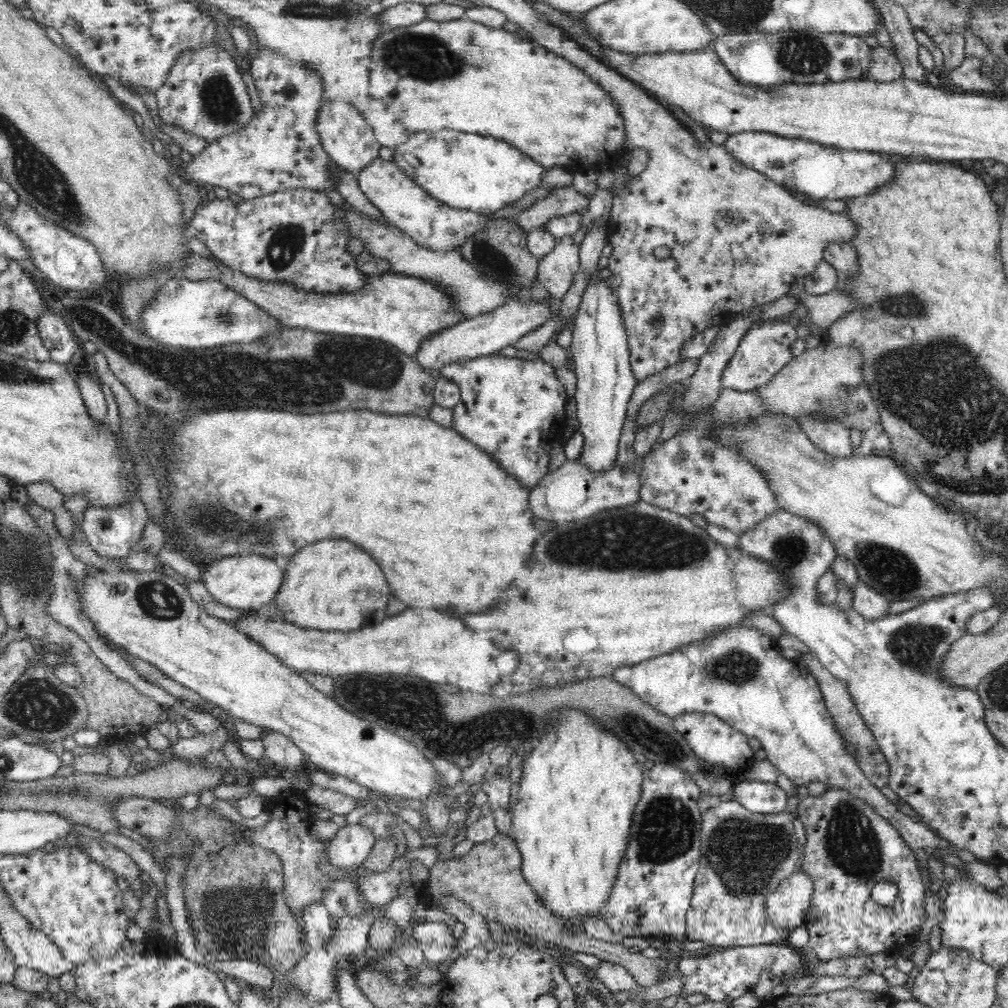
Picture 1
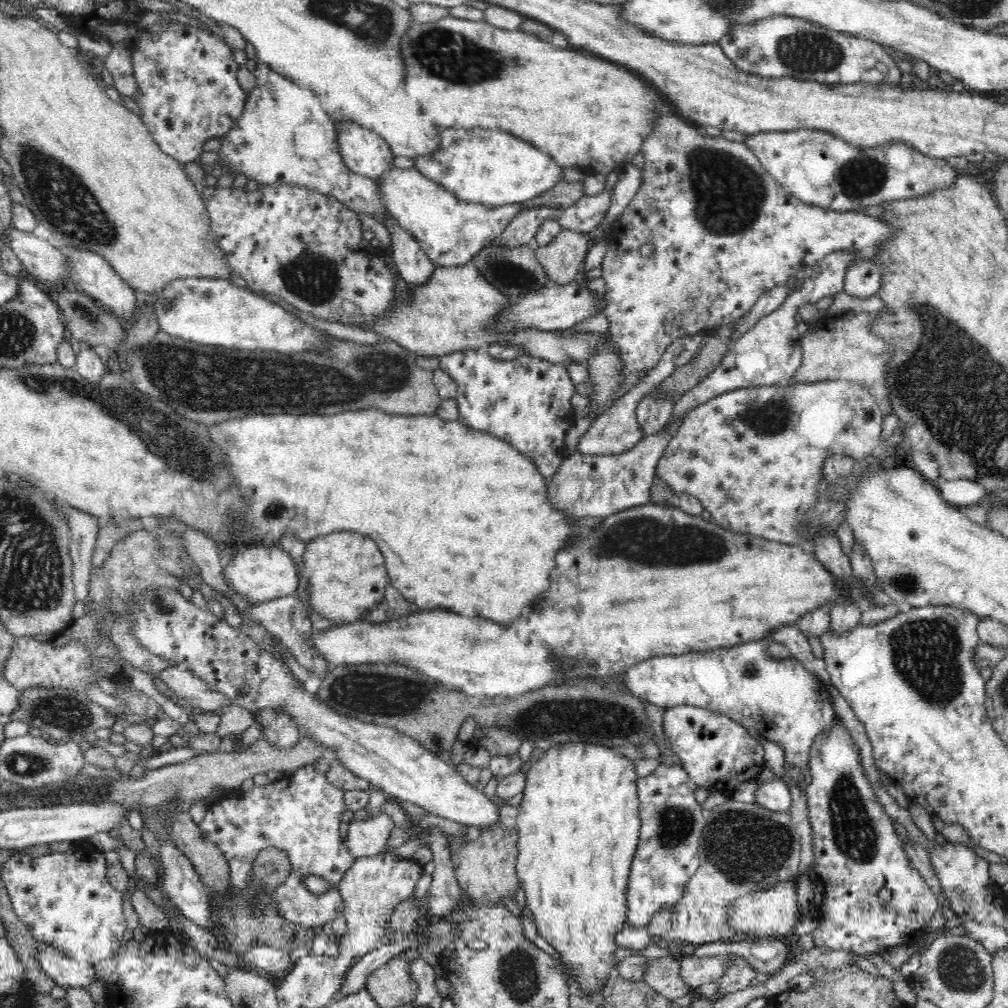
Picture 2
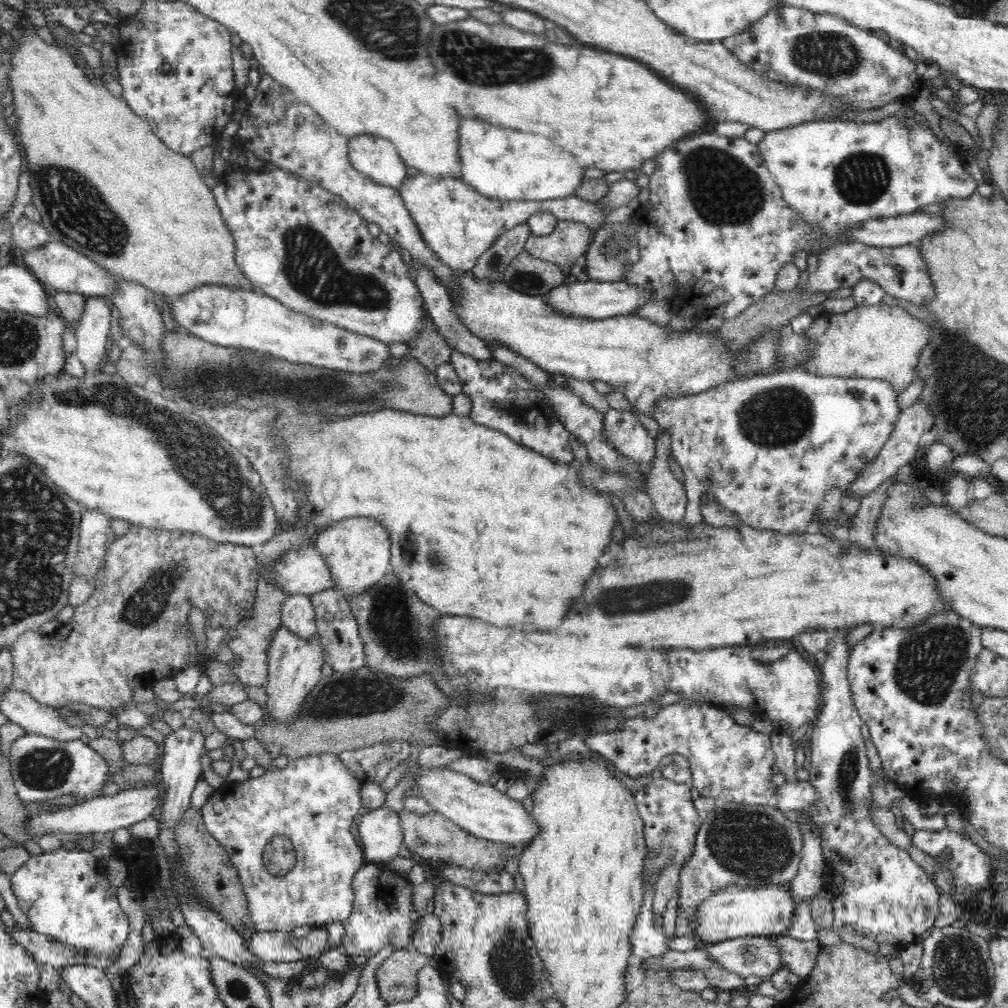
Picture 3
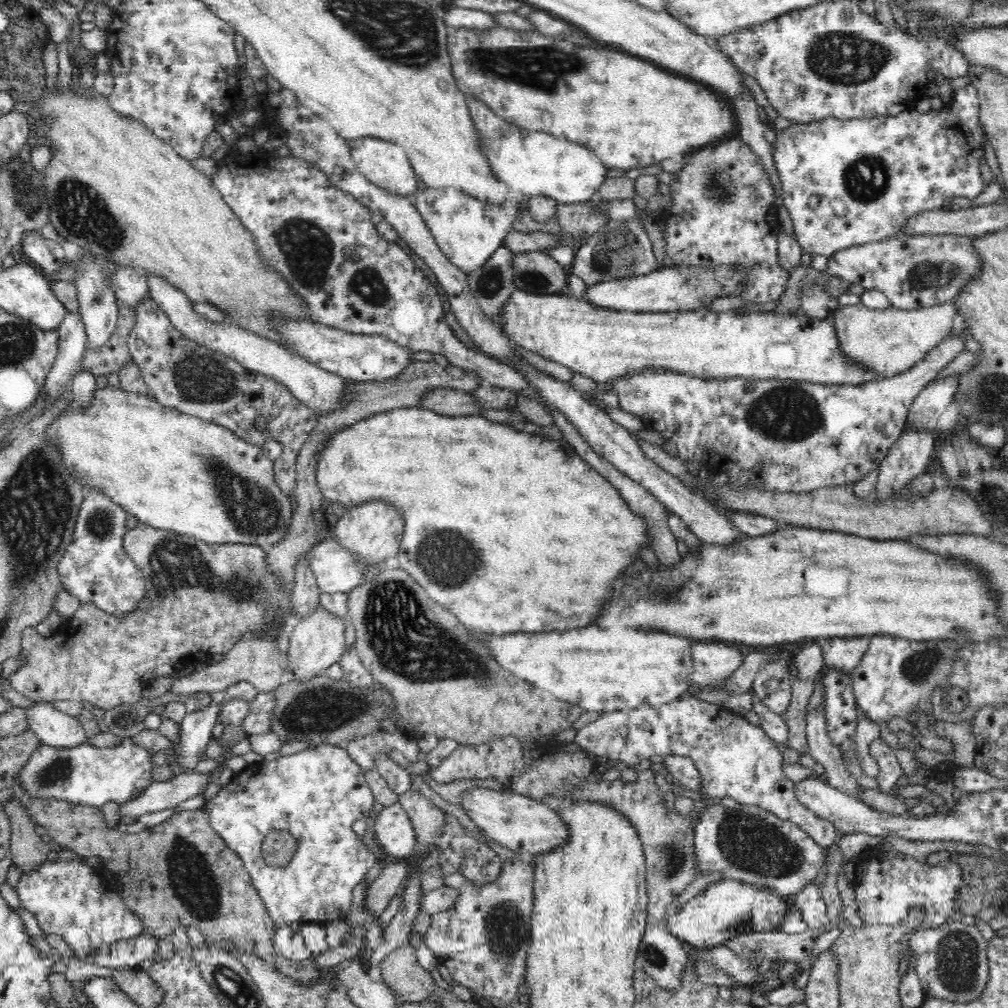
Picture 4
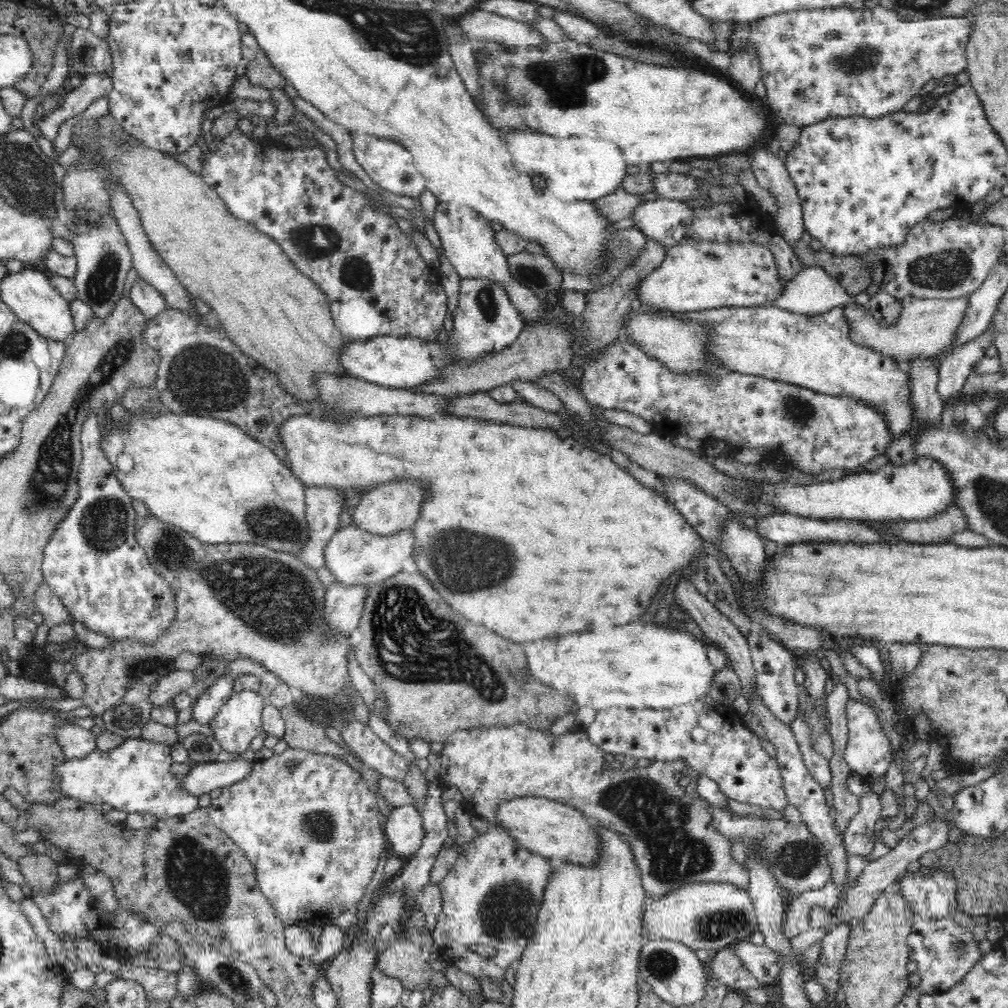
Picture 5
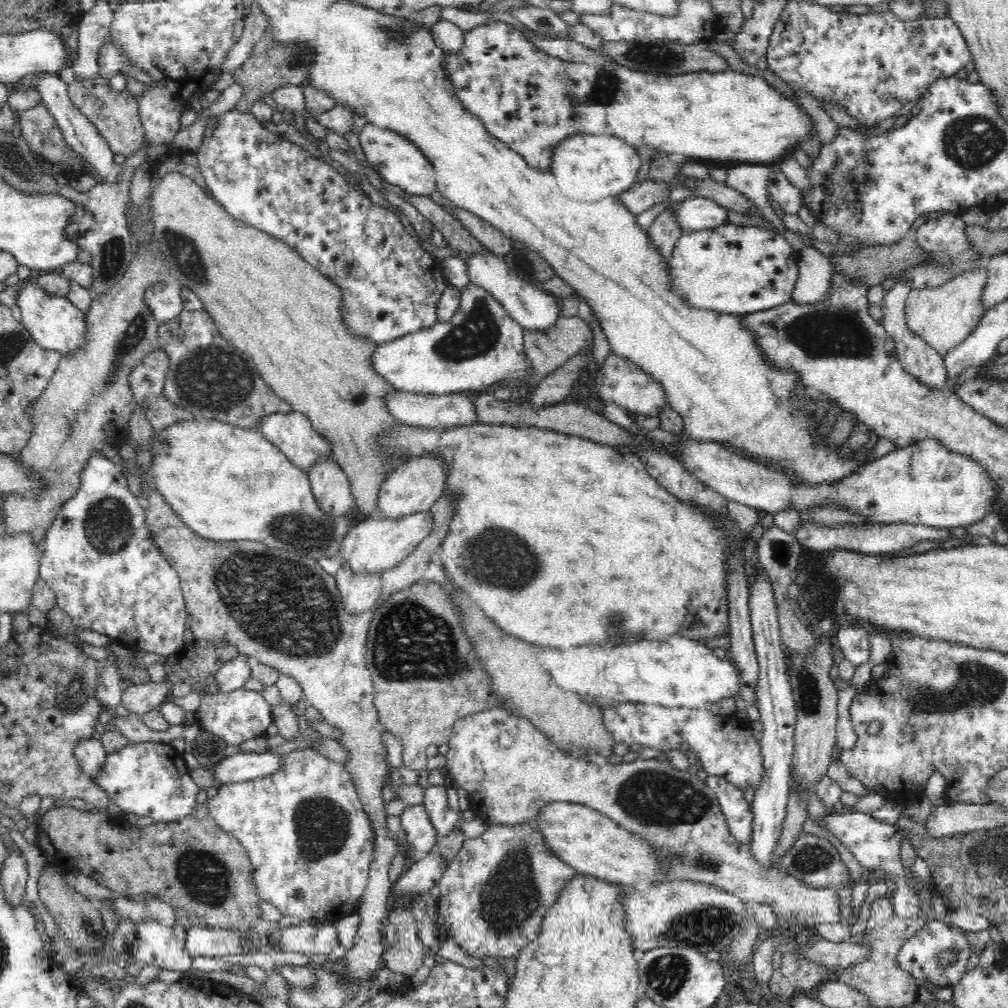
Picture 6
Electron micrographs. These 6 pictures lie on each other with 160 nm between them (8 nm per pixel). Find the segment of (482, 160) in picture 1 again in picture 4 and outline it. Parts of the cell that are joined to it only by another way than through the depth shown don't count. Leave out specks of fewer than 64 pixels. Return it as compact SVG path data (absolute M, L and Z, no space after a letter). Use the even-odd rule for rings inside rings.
M470 97L467 103L482 157L486 157L494 177L508 189L520 193L524 202L535 196L548 197L564 205L586 203L594 198L608 168L592 150L570 144L566 139L510 124L474 97Z

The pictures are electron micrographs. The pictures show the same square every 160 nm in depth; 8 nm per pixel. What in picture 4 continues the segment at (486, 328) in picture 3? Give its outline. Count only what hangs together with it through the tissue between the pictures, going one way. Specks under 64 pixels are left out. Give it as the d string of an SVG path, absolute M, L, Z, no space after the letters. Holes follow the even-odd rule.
M515 289L514 293L506 299L504 306L500 308L501 312L501 324L503 333L509 338L514 340L514 343L520 348L533 352L534 354L542 356L546 360L557 362L562 366L567 366L574 373L582 374L582 376L588 376L592 378L598 384L608 384L624 377L631 377L632 373L639 373L646 369L662 369L662 371L668 371L670 373L678 373L688 375L690 377L708 379L729 379L729 378L759 378L762 380L774 378L778 380L802 380L813 382L814 384L824 385L838 385L838 384L861 384L860 382L868 382L868 380L876 380L880 378L878 375L874 375L872 371L866 371L850 361L846 361L838 349L838 337L835 333L835 325L831 320L814 319L805 315L803 318L800 316L786 315L786 316L774 316L769 313L760 314L748 314L736 316L734 312L722 312L722 314L714 314L714 312L708 312L704 307L696 309L695 311L677 311L672 313L660 313L660 312L617 312L615 310L600 309L590 305L588 301L582 299L577 300L573 295L569 294L550 294L540 295L531 294L524 290Z

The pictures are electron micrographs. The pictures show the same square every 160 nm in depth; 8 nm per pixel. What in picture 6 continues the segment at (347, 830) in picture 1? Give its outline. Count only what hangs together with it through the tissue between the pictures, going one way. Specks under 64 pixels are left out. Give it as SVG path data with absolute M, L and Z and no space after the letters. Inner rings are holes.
M423 804L406 808L401 812L400 820L408 850L425 855L437 844L436 829L430 824Z

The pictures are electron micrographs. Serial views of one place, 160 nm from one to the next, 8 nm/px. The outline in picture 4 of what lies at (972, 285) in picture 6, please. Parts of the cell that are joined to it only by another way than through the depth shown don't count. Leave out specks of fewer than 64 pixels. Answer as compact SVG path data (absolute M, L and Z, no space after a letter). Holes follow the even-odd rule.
M952 301L928 308L922 307L918 310L902 310L892 306L882 308L882 310L872 310L860 303L856 306L839 306L824 320L831 320L835 325L838 349L846 361L850 361L866 371L872 371L874 375L893 377L910 370L933 348L936 348L936 345L948 338L951 328L957 325L957 316L958 309L954 307Z

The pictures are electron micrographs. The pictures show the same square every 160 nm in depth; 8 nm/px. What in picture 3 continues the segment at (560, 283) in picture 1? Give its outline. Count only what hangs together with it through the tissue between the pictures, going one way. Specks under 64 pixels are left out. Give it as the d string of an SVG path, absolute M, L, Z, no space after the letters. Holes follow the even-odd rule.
M558 221L552 234L532 235L525 250L544 262L552 262L569 273L577 259L588 252L590 230L583 222Z

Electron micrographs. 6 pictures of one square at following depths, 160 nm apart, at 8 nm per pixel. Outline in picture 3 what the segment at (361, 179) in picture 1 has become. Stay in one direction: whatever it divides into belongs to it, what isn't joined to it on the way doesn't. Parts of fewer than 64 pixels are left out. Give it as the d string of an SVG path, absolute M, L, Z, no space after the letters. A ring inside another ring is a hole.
M420 172L404 178L404 182L396 189L404 201L404 207L414 219L418 232L422 233L428 249L438 256L439 262L454 272L473 270L481 256L503 232L522 222L528 222L533 214L548 212L559 221L583 222L586 226L600 228L609 213L602 211L596 203L578 199L576 195L542 201L486 198L458 178L436 177Z

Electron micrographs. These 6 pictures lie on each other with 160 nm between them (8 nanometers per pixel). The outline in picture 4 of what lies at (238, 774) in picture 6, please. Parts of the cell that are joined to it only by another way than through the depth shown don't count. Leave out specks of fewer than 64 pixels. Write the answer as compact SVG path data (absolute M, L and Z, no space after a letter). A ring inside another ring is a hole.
M180 774L170 781L153 782L141 792L119 805L120 821L125 817L134 820L160 810L176 807L189 798L205 792L210 783L206 774Z

